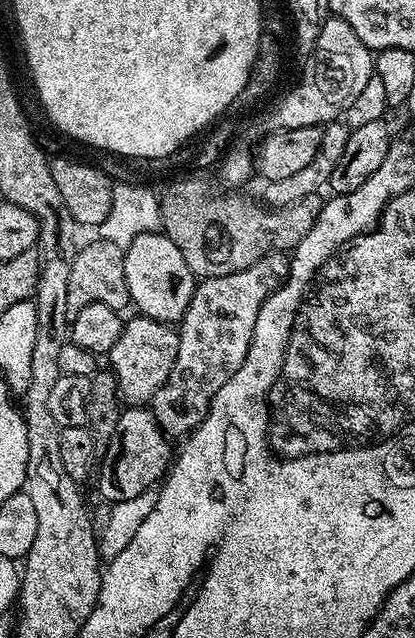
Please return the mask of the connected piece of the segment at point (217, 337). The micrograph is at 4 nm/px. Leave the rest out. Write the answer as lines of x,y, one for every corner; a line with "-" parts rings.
276,251
257,259
257,263
245,271
205,277
196,284
193,299
177,325
177,363
173,363
169,379
149,403
155,421
168,438
186,438
203,422
217,391
221,391
221,387
237,375
237,367
245,363
261,307
290,276
290,256

